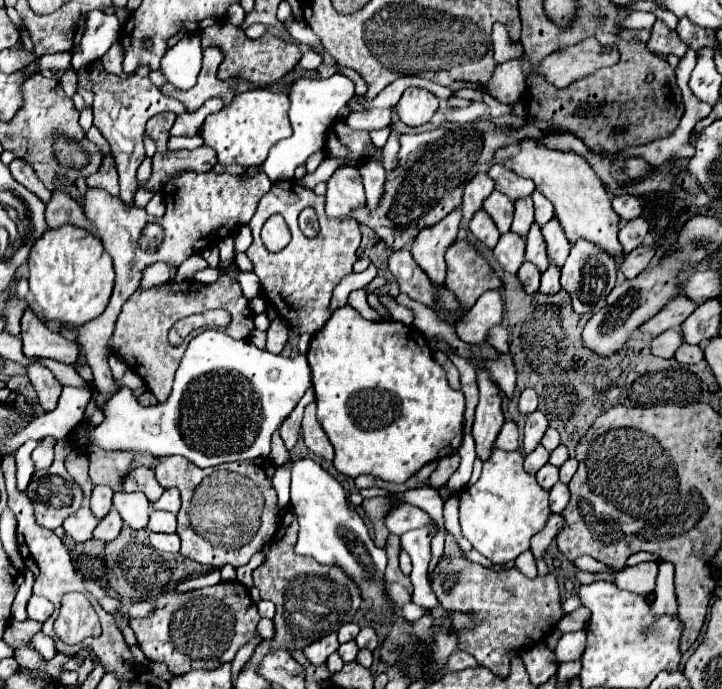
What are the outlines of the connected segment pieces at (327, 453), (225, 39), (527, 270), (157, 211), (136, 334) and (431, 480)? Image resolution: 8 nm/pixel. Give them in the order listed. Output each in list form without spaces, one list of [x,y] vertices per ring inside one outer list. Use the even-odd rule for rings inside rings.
[[[308,403],[306,405],[306,411],[304,411],[304,421],[302,421],[302,435],[304,435],[304,443],[306,447],[326,459],[326,461],[332,461],[334,459],[334,449],[332,449],[332,443],[328,441],[324,429],[320,427],[318,419],[316,419],[316,403]]]
[[[220,21],[203,29],[200,33],[202,48],[217,46],[224,53],[224,60],[220,63],[218,77],[222,81],[228,79],[238,79],[238,81],[248,81],[254,87],[268,87],[270,83],[282,79],[300,61],[300,49],[294,43],[286,43],[284,39],[276,35],[266,35],[260,39],[249,39],[245,32],[228,21]]]
[[[524,261],[522,267],[518,269],[518,277],[520,277],[526,293],[538,291],[538,285],[540,285],[540,269],[538,269],[534,263]]]
[[[154,193],[152,199],[150,199],[148,205],[146,205],[148,215],[154,217],[154,219],[158,219],[158,217],[164,215],[164,209],[166,209],[166,205],[164,205],[164,199],[162,199],[162,193]]]
[[[222,275],[220,281],[212,285],[184,281],[184,283],[164,283],[148,291],[136,291],[124,303],[118,315],[116,329],[112,335],[112,349],[132,371],[136,371],[146,381],[146,387],[154,393],[154,397],[160,403],[164,403],[170,397],[174,373],[186,351],[186,345],[172,347],[168,343],[170,325],[174,325],[184,317],[204,313],[206,309],[226,309],[232,315],[232,323],[224,327],[224,333],[234,335],[236,339],[250,337],[250,331],[254,329],[254,313],[248,309],[248,301],[244,299],[240,285],[226,275]],[[248,315],[250,315],[250,323],[248,323]]]
[[[452,453],[452,455],[448,455],[448,457],[438,459],[438,467],[436,467],[436,471],[428,477],[426,485],[432,487],[432,489],[440,489],[440,487],[450,479],[450,475],[458,469],[458,463],[460,463],[460,455],[458,455],[458,453]]]

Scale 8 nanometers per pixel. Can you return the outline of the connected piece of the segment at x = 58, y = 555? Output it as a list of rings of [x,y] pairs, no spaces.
[[[8,453],[2,457],[2,471],[4,471],[4,477],[6,477],[6,489],[8,489],[8,507],[10,511],[16,515],[16,521],[18,521],[18,549],[20,549],[20,555],[24,557],[24,563],[26,567],[34,573],[36,581],[34,581],[34,595],[42,595],[46,599],[50,599],[54,603],[54,613],[50,619],[44,621],[44,627],[42,627],[42,633],[56,639],[56,631],[54,631],[54,622],[60,613],[60,605],[62,605],[62,597],[66,593],[74,593],[74,591],[80,591],[80,593],[86,593],[86,587],[84,587],[84,579],[74,571],[74,565],[70,561],[70,555],[66,551],[66,547],[62,545],[60,537],[54,535],[54,531],[48,531],[44,527],[40,527],[36,521],[34,521],[34,509],[32,509],[32,503],[28,501],[26,493],[22,493],[16,485],[16,461],[14,461],[14,455]]]

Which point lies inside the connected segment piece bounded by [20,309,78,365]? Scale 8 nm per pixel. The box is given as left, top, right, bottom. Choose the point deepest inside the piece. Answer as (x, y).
(38, 340)

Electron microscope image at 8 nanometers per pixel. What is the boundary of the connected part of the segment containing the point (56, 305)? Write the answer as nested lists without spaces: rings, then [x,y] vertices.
[[[72,225],[48,229],[34,243],[28,265],[30,291],[44,319],[80,327],[106,309],[114,287],[112,257],[106,253],[102,241],[90,231]]]

